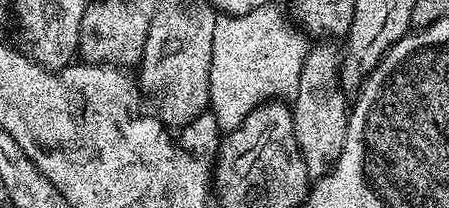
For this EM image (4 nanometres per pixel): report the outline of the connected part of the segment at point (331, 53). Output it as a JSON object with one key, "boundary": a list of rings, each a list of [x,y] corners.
{"boundary":[[[322,40],[319,46],[311,45],[306,52],[306,59],[300,68],[300,84],[292,96],[292,109],[294,111],[294,131],[298,151],[306,165],[307,175],[321,176],[327,174],[334,167],[334,162],[340,156],[344,146],[344,136],[348,132],[348,94],[342,88],[342,75],[340,73],[340,50],[329,46],[329,41]]]}

